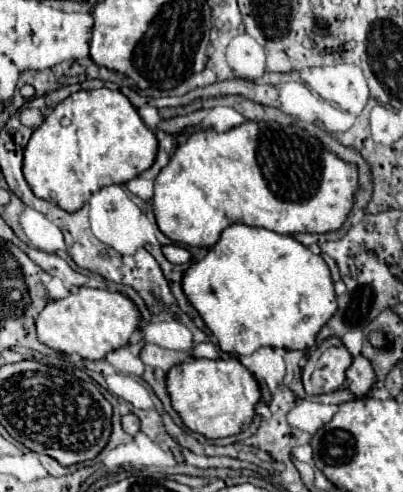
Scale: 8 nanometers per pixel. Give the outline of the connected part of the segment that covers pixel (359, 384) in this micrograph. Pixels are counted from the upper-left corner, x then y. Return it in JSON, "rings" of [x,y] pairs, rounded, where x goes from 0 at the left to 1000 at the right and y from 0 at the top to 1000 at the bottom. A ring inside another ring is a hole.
{"rings":[[[883,724],[868,740],[868,748],[859,752],[864,793],[883,809],[903,809],[928,776],[933,776],[933,764],[928,764],[928,752],[923,752],[918,736],[903,724]]]}

